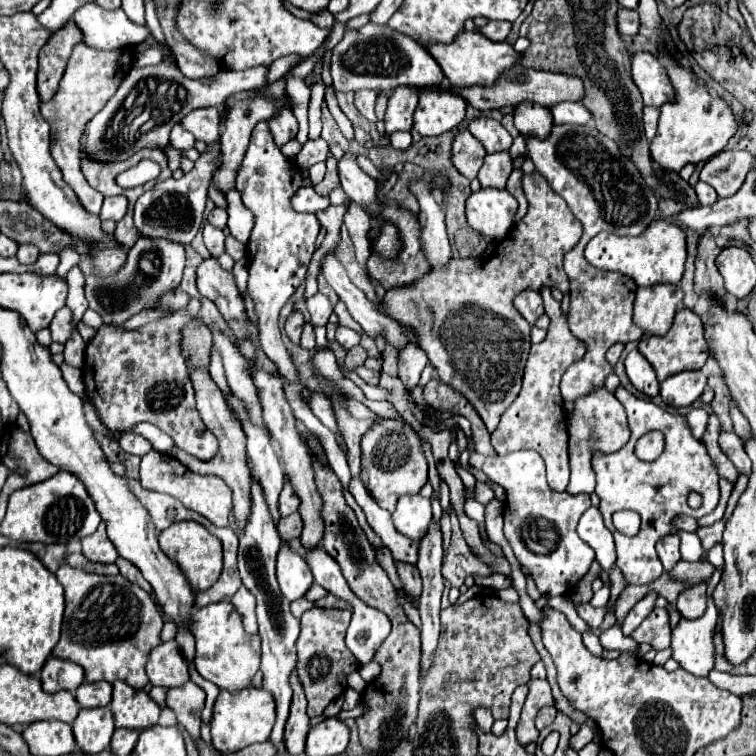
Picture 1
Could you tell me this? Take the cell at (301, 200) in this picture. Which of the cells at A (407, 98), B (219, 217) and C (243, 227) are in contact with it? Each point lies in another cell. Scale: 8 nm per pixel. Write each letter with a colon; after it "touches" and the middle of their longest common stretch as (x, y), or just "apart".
A: apart
B: apart
C: apart

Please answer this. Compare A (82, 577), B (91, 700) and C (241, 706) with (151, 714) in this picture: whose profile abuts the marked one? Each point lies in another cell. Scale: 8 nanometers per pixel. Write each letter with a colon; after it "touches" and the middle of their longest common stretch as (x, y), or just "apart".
A: touches (128, 684)
B: touches (111, 693)
C: apart

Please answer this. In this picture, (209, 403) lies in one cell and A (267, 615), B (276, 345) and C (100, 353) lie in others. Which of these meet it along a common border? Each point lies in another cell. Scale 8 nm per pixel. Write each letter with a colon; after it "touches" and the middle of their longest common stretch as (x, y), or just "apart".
A: touches (251, 507)
B: apart
C: touches (200, 415)

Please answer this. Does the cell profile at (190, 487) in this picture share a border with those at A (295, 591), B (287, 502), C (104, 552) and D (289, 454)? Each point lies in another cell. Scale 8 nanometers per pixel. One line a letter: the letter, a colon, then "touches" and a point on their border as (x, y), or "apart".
A: apart
B: apart
C: apart
D: apart

